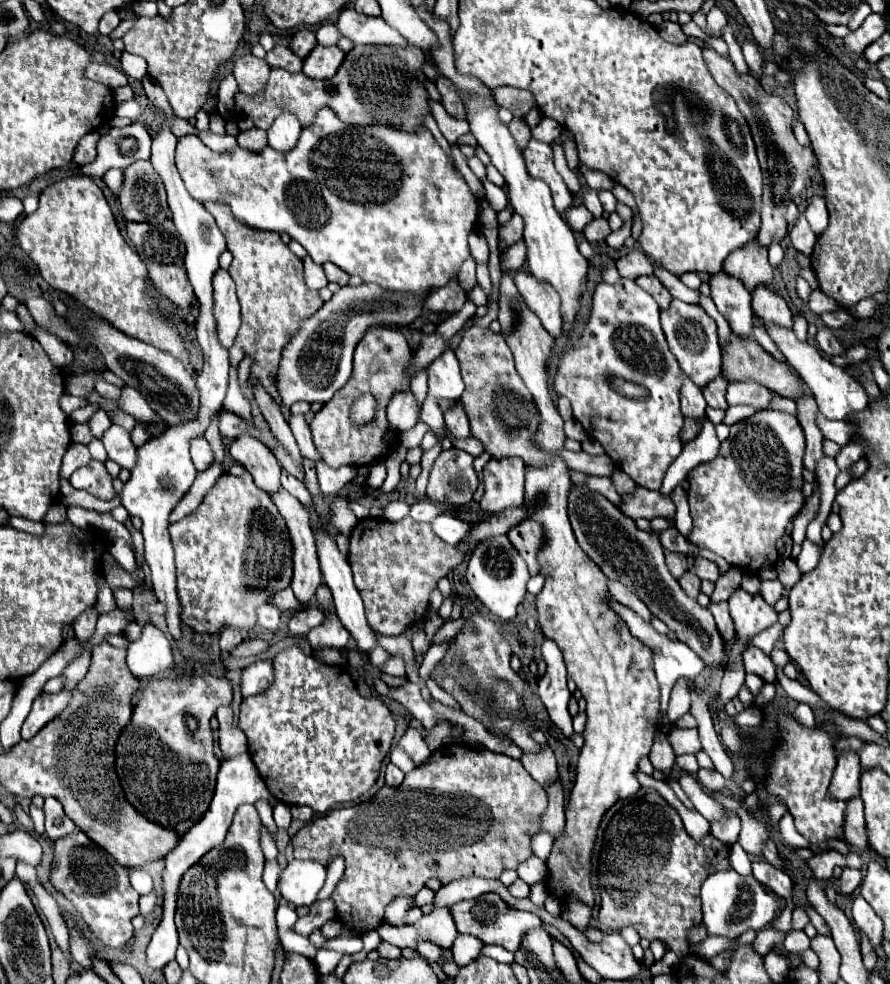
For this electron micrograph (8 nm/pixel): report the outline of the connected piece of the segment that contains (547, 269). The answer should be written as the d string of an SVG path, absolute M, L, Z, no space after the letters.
M426 3L418 5L416 13L438 35L438 47L430 49L430 59L436 65L436 69L446 79L450 79L456 85L456 89L458 89L458 93L460 93L460 97L462 97L462 101L466 105L466 113L468 113L466 119L470 123L472 135L476 137L478 145L490 155L492 165L506 179L510 205L512 205L514 213L518 213L524 219L524 241L526 241L526 247L528 247L528 267L530 267L530 273L538 281L550 283L556 289L556 293L560 295L560 315L562 315L562 321L568 323L570 327L582 325L584 323L582 321L584 297L588 293L588 261L578 251L578 245L576 245L572 229L560 217L560 213L554 209L550 187L542 179L530 177L530 173L526 169L526 161L524 161L522 151L518 149L518 145L516 145L516 141L514 141L508 125L498 115L500 107L496 105L494 93L490 91L490 87L486 83L482 83L478 77L474 77L474 75L462 75L462 73L458 73L456 61L454 61L454 45L452 45L452 35L450 35L448 21L442 19L442 17L436 17L434 11L430 11Z

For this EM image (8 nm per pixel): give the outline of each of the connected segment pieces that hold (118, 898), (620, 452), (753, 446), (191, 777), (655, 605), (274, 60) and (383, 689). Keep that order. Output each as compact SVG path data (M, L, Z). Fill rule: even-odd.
M80 829L54 841L54 861L50 869L50 881L58 893L62 893L84 919L88 931L94 933L106 947L120 949L134 935L132 919L140 915L140 895L130 887L128 869L118 865L110 853L90 841Z
M622 277L614 285L600 283L592 297L590 321L586 323L582 337L562 359L554 379L554 389L558 391L558 395L570 399L574 409L574 419L582 423L588 437L604 447L606 455L616 463L618 469L628 473L640 487L646 489L660 489L666 469L682 451L682 443L680 443L682 411L678 401L680 365L666 345L658 315L660 315L658 303L654 301L654 297L650 297L650 293L638 287L634 279ZM612 377L644 387L644 395L638 399L622 395L612 387Z
M758 411L756 415L730 427L730 437L722 443L720 453L714 461L702 463L688 473L688 501L694 529L690 543L707 549L726 559L732 567L746 569L748 573L758 573L764 565L770 565L770 555L774 563L778 559L776 539L786 531L788 521L802 509L802 457L804 457L804 431L794 415L784 411Z
M192 675L178 679L150 679L142 689L138 703L132 707L132 719L122 729L116 741L116 773L128 803L142 813L148 821L174 829L182 837L190 827L194 827L212 801L218 773L218 757L214 755L214 735L210 729L210 719L216 709L224 703L232 703L232 683L226 677Z
M572 485L568 495L568 517L578 539L578 545L590 555L590 559L602 569L602 573L620 581L628 591L632 591L644 605L652 611L654 617L664 621L672 629L678 641L686 643L696 651L708 665L720 665L726 657L724 641L718 637L714 617L706 607L698 605L696 599L688 597L678 581L670 575L664 563L664 551L658 541L658 535L652 531L642 531L634 525L634 519L626 517L614 503L602 497L596 491L590 491L586 485Z
M276 43L274 49L266 53L266 63L270 67L288 69L290 73L302 71L302 59L290 49L290 45L284 45L284 43Z
M376 681L378 685L378 693L382 695L388 695L392 699L398 699L416 719L420 719L420 723L426 727L426 729L432 729L436 723L434 723L434 713L432 709L422 701L420 697L420 691L394 691L392 687L388 687L386 683L382 681Z

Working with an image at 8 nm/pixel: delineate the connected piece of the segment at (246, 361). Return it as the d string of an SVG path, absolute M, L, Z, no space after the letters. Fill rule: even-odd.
M244 357L243 360L238 365L238 380L242 392L244 393L244 396L248 400L253 399L253 394L248 387L248 377L251 365L252 359L250 359L250 357Z

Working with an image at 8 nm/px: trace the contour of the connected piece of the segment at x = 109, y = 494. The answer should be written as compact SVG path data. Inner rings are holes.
M92 459L88 465L76 469L70 477L70 483L72 483L74 489L84 489L90 495L94 495L98 499L104 499L104 501L110 501L110 499L116 497L112 481L114 479L106 471L104 463L96 461L96 459Z

